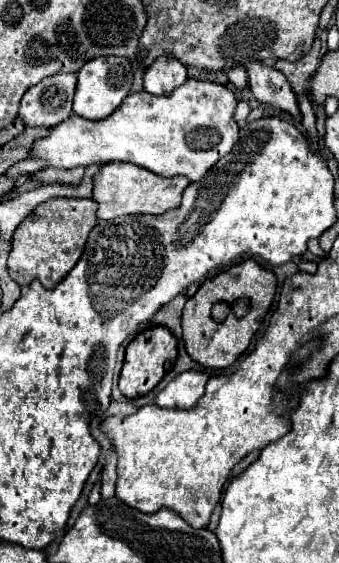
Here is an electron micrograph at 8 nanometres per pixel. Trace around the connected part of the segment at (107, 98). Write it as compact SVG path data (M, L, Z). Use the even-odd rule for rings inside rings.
M96 57L92 61L86 61L78 71L74 113L90 121L100 121L110 117L120 107L124 97L130 93L132 77L134 77L134 67L128 57Z

